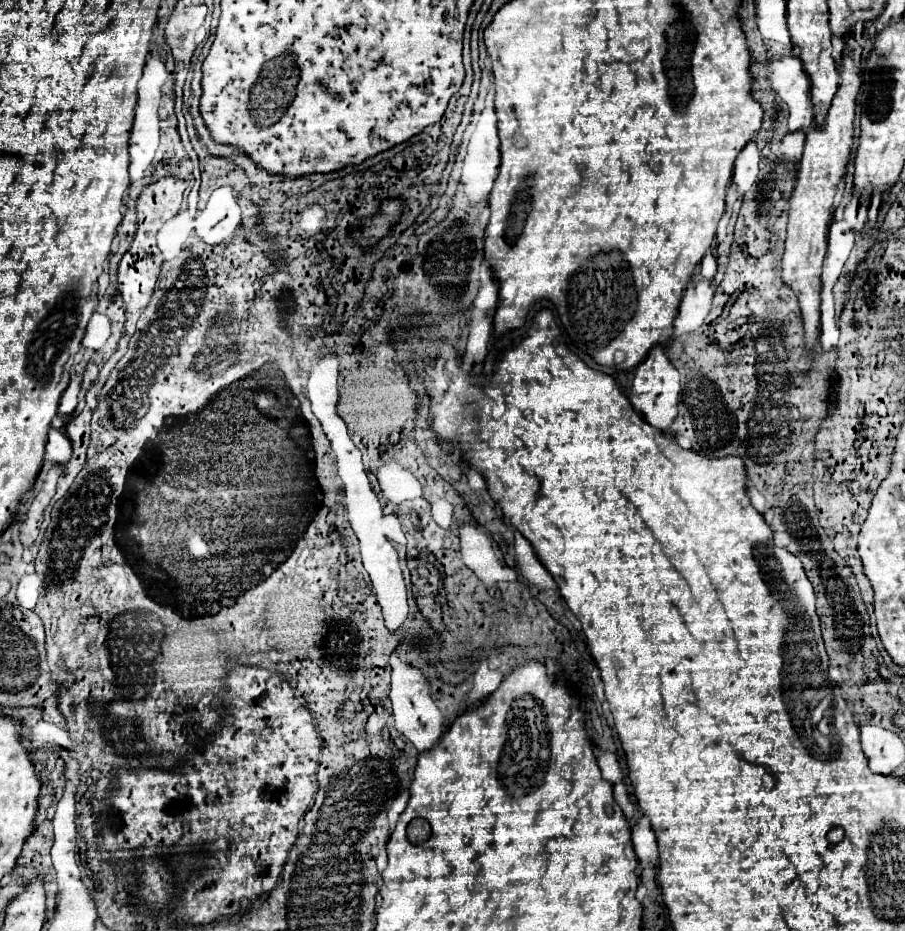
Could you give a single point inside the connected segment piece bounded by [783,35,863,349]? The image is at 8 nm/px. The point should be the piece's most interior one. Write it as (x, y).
(827, 148)

